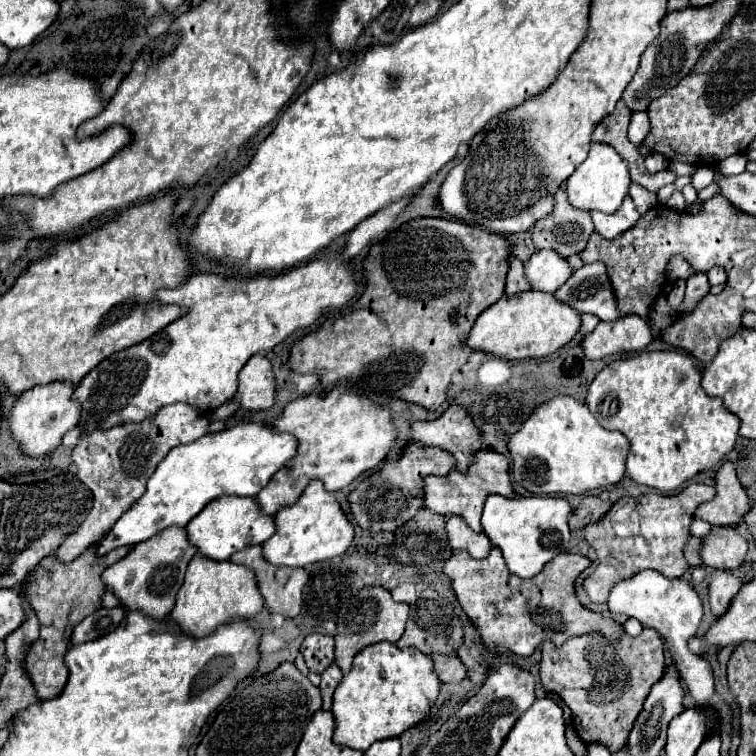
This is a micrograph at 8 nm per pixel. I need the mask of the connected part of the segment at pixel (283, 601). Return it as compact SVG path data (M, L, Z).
M251 545L237 551L233 559L239 565L247 565L257 573L259 589L263 593L265 605L273 613L285 617L295 617L301 611L303 587L309 581L309 571L303 567L273 567L263 557L263 545Z

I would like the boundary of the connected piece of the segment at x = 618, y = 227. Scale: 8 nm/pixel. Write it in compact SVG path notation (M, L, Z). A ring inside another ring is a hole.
M627 197L625 203L621 205L621 211L611 213L611 215L601 213L601 211L593 211L591 217L593 217L597 233L601 233L605 239L615 239L617 235L625 233L627 229L631 229L637 223L639 213L633 205L633 199Z

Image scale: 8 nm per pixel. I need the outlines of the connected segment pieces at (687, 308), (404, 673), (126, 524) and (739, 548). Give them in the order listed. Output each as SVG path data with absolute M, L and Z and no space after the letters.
M695 273L693 277L689 277L687 289L685 289L685 299L679 305L677 313L681 313L681 315L691 313L697 307L697 303L709 293L709 289L711 289L711 285L707 281L707 273Z
M393 643L369 645L361 651L353 669L343 677L333 695L333 715L337 721L335 743L349 749L367 751L375 741L399 737L421 723L437 701L441 681L435 675L433 659L417 649L399 649Z
M239 423L173 447L159 463L155 475L147 481L147 491L141 501L125 511L105 533L99 555L147 541L171 525L185 527L207 503L221 495L255 497L295 453L297 439L291 433L279 433L271 423Z
M715 527L705 537L701 555L713 569L739 567L747 555L747 541L733 527Z

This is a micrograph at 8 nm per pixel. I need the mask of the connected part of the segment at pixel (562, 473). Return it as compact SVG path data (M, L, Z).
M573 397L553 399L535 409L535 413L509 439L511 475L535 495L567 493L585 495L593 489L615 485L625 477L625 459L629 441L619 431L603 429L585 403Z

